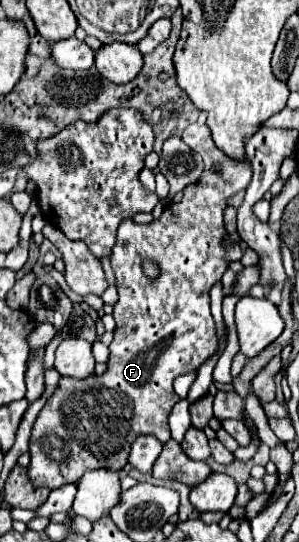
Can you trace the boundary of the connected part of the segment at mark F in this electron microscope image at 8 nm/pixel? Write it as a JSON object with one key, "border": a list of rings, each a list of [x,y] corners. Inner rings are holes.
{"border":[[[203,115],[197,123],[185,129],[183,141],[193,141],[193,149],[205,161],[201,183],[187,187],[183,191],[181,203],[169,203],[161,219],[155,219],[149,225],[139,225],[133,219],[121,221],[117,229],[117,243],[111,251],[111,267],[117,279],[115,287],[119,293],[119,301],[113,307],[117,327],[111,341],[111,361],[107,363],[107,371],[103,375],[91,375],[81,381],[69,377],[59,379],[59,387],[41,409],[31,433],[31,463],[27,473],[35,487],[57,489],[67,483],[77,483],[85,471],[95,469],[119,471],[127,463],[133,441],[141,435],[153,435],[161,443],[167,443],[171,439],[167,415],[171,407],[179,401],[173,391],[173,381],[183,373],[195,373],[201,363],[217,349],[217,329],[209,309],[209,289],[215,281],[221,279],[227,263],[239,261],[243,255],[241,247],[225,249],[221,245],[223,235],[227,233],[223,227],[223,209],[227,207],[227,197],[235,195],[241,189],[247,189],[253,179],[253,169],[247,157],[233,159],[215,145],[209,127],[203,121]],[[145,261],[153,261],[159,267],[157,277],[151,279],[145,275]]]}

